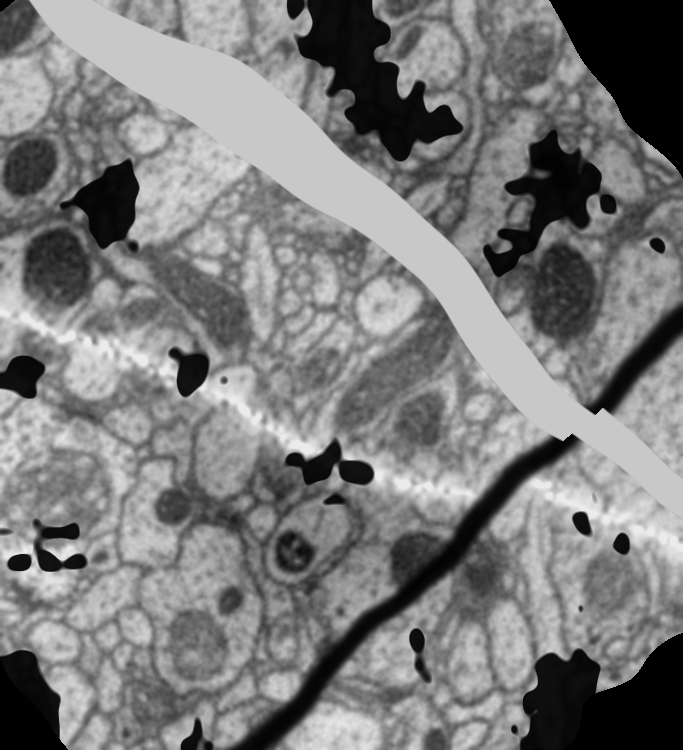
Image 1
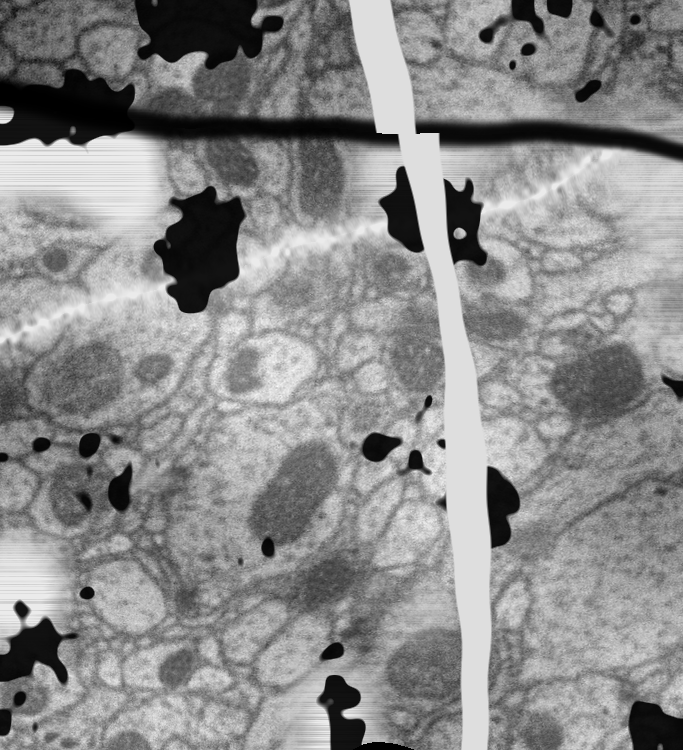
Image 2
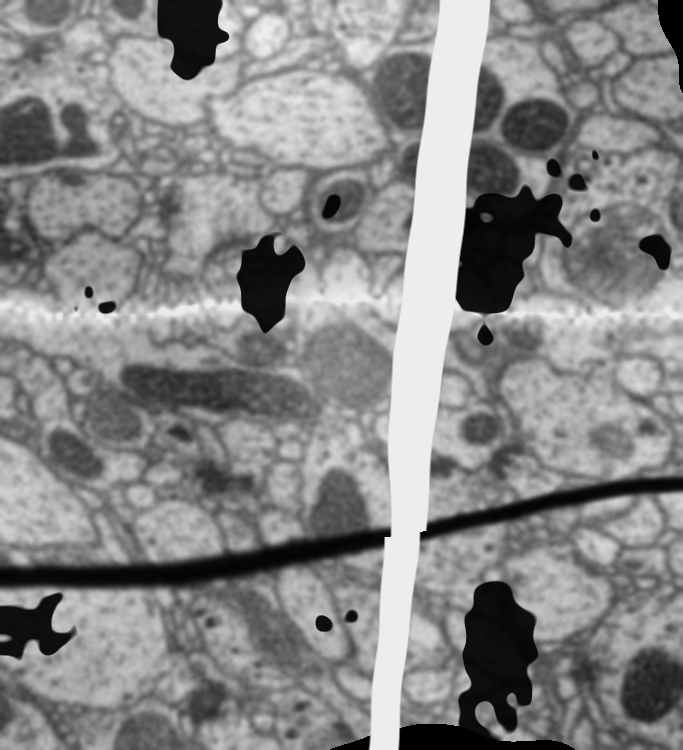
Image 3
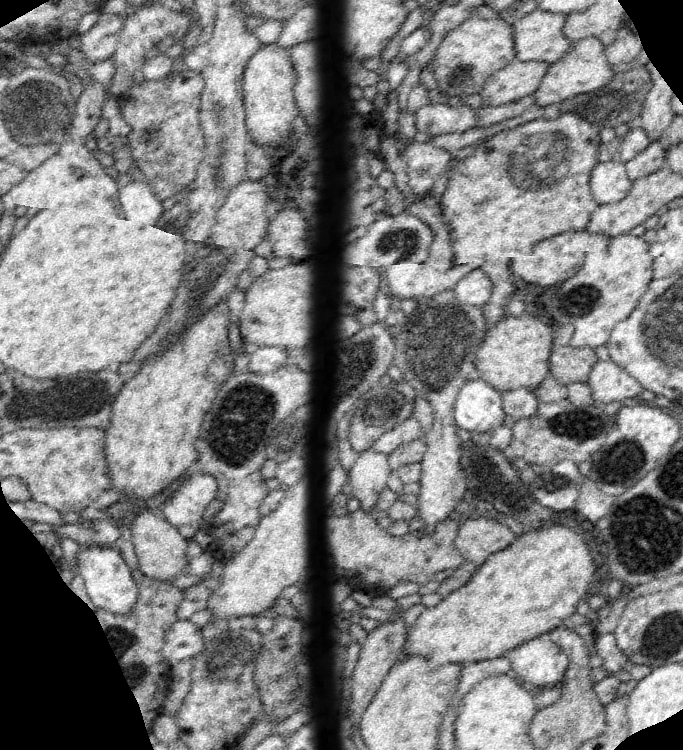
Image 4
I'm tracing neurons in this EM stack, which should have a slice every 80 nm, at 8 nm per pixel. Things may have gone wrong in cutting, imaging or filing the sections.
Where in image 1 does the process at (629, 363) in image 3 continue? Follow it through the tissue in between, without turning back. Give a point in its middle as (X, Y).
(136, 627)

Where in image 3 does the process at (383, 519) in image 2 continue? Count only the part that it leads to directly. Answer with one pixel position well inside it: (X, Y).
(241, 543)

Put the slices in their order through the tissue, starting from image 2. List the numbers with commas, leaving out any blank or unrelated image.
2, 1, 4, 3

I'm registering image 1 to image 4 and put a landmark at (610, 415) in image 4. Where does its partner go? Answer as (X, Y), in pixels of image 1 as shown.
(127, 392)

